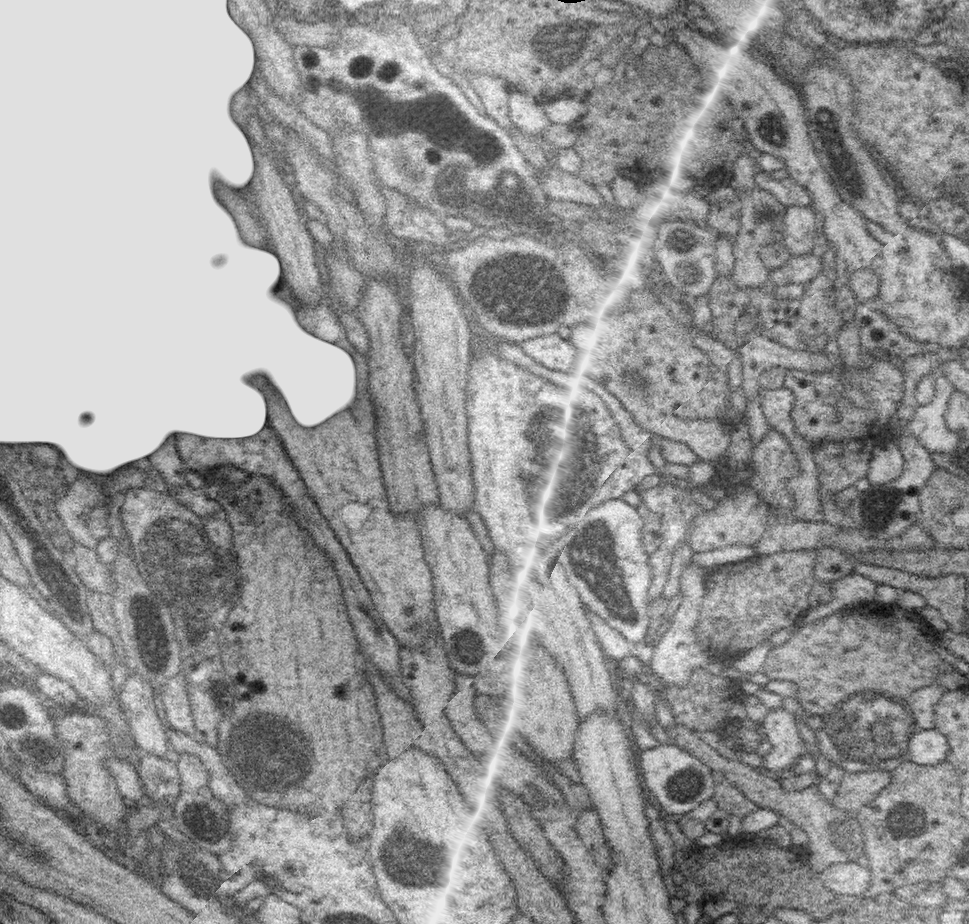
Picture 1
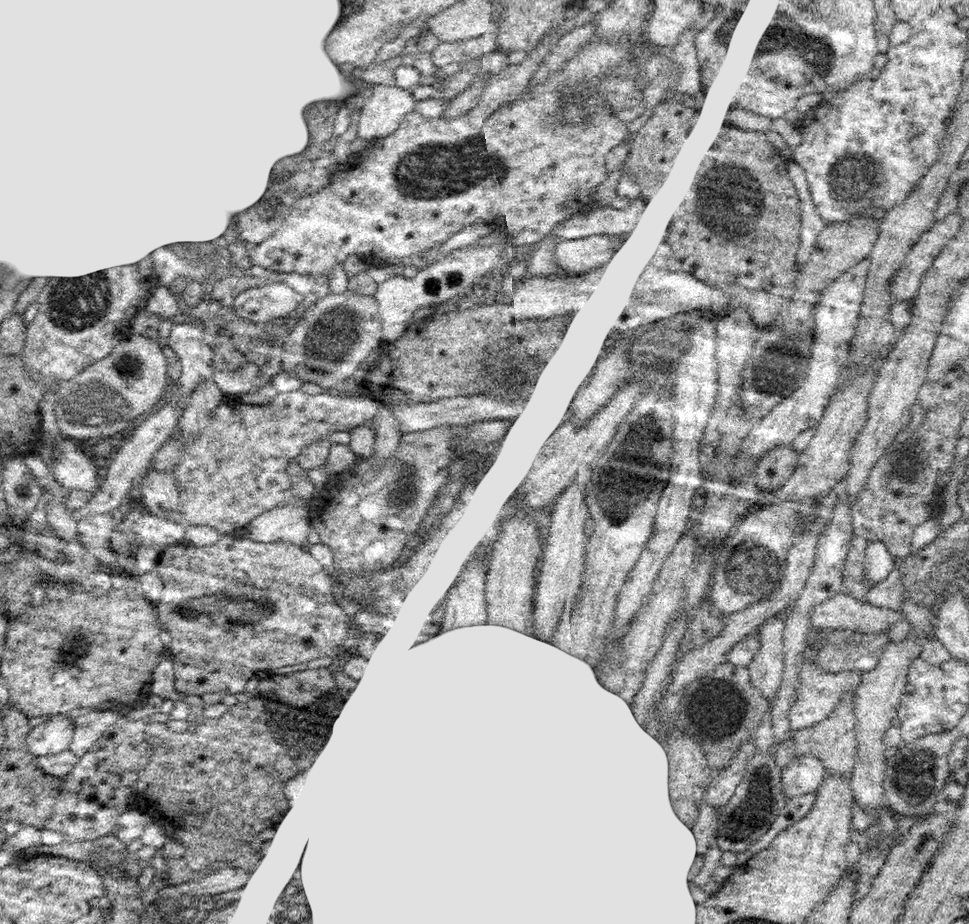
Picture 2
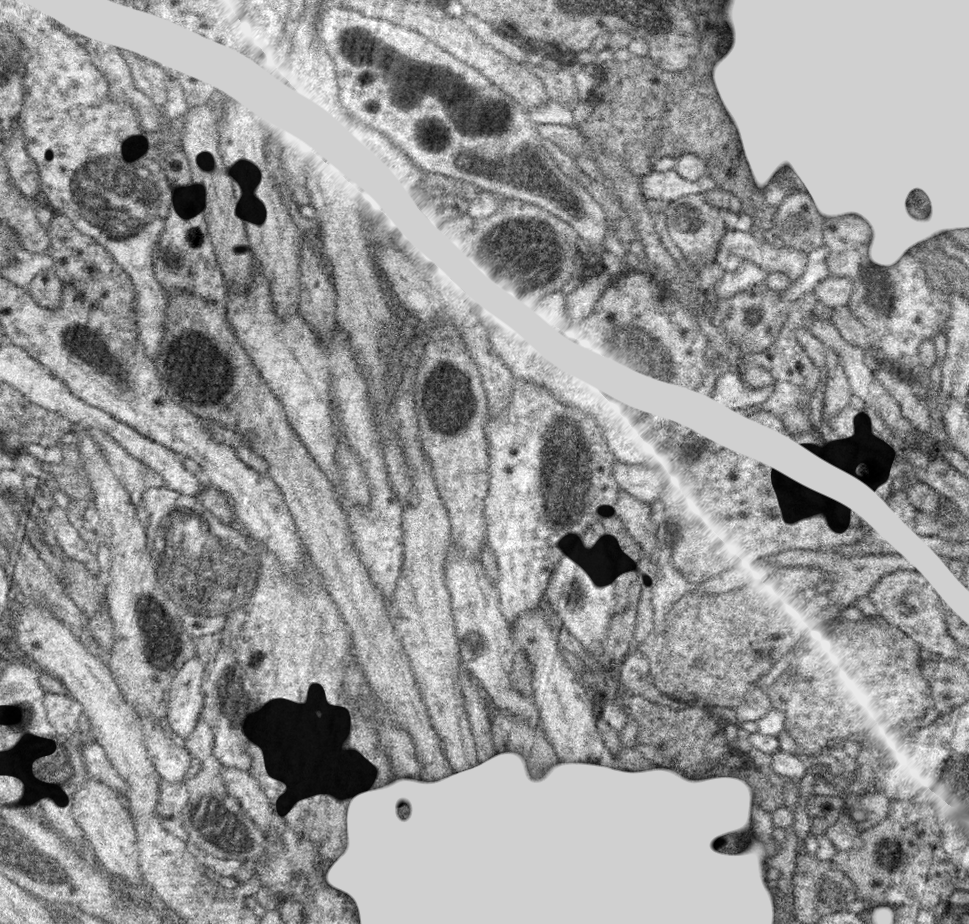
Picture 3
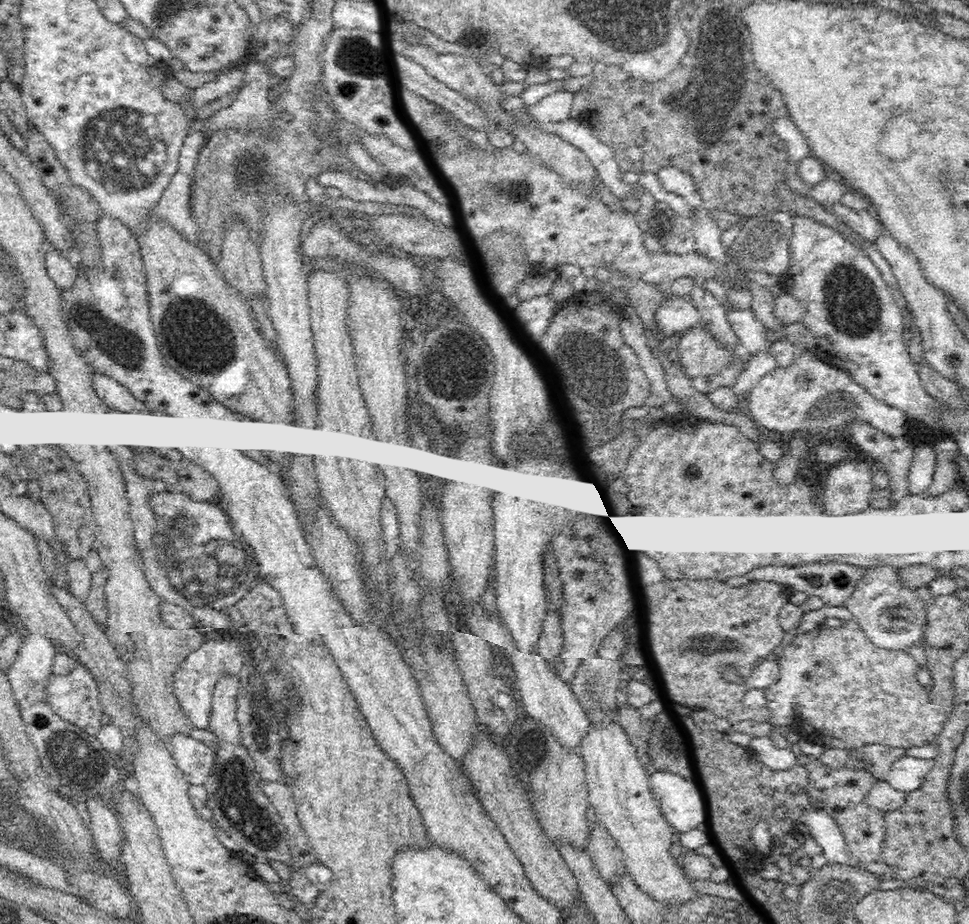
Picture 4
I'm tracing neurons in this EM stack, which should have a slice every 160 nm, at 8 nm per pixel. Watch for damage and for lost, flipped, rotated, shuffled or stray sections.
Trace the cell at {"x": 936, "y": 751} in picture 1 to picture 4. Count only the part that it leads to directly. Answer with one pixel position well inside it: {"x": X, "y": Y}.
{"x": 907, "y": 774}

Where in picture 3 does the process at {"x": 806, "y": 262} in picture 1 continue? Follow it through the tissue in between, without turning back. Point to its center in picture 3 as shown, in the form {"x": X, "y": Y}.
{"x": 745, "y": 247}

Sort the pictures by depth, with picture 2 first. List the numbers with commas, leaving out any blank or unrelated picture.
2, 4, 3, 1

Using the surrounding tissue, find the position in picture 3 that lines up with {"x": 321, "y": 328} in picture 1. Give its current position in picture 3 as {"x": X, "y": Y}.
{"x": 333, "y": 323}

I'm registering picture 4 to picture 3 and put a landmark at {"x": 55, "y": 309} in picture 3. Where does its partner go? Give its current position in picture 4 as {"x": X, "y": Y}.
{"x": 53, "y": 275}

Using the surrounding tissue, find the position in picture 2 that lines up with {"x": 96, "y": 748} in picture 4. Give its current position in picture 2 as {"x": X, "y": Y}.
{"x": 897, "y": 751}

